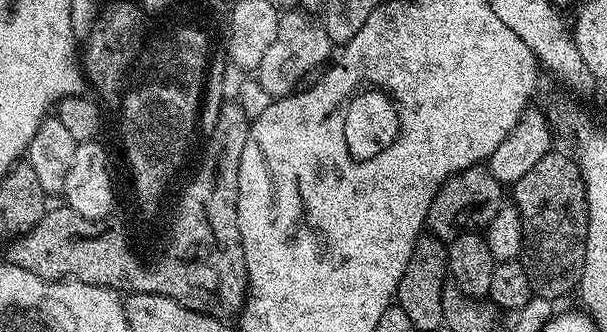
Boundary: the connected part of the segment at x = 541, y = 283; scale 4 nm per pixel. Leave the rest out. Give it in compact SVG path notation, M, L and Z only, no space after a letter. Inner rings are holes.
M550 149L546 155L539 157L539 162L526 173L524 177L519 177L517 183L512 184L513 199L512 206L516 207L519 217L521 218L521 228L523 229L523 245L521 246L521 254L519 262L525 266L527 277L531 281L531 289L534 296L541 299L561 299L564 295L569 295L578 290L581 285L581 274L583 273L583 265L585 264L585 254L587 253L587 237L589 236L589 206L587 205L587 197L585 196L585 182L581 176L581 170L577 164L576 158L572 154L564 155L558 149Z

